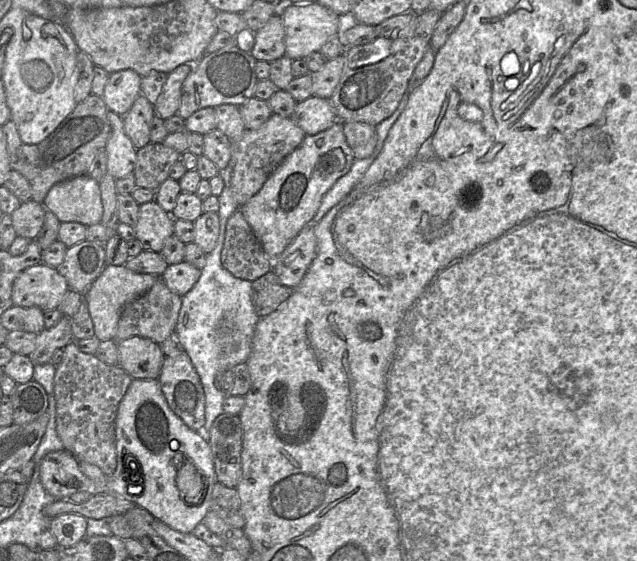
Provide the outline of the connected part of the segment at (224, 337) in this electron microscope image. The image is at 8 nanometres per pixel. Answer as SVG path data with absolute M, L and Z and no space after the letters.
M230 160L227 167L219 172L224 188L218 196L220 221L218 241L215 248L206 255L206 263L201 269L198 281L189 292L182 296L181 309L175 326L175 333L189 356L203 387L204 427L207 431L210 431L213 421L224 413L223 401L226 396L215 387L215 377L248 360L259 321L252 301L252 282L234 277L221 264L226 224L229 217L239 209L231 191L232 170L233 164Z

